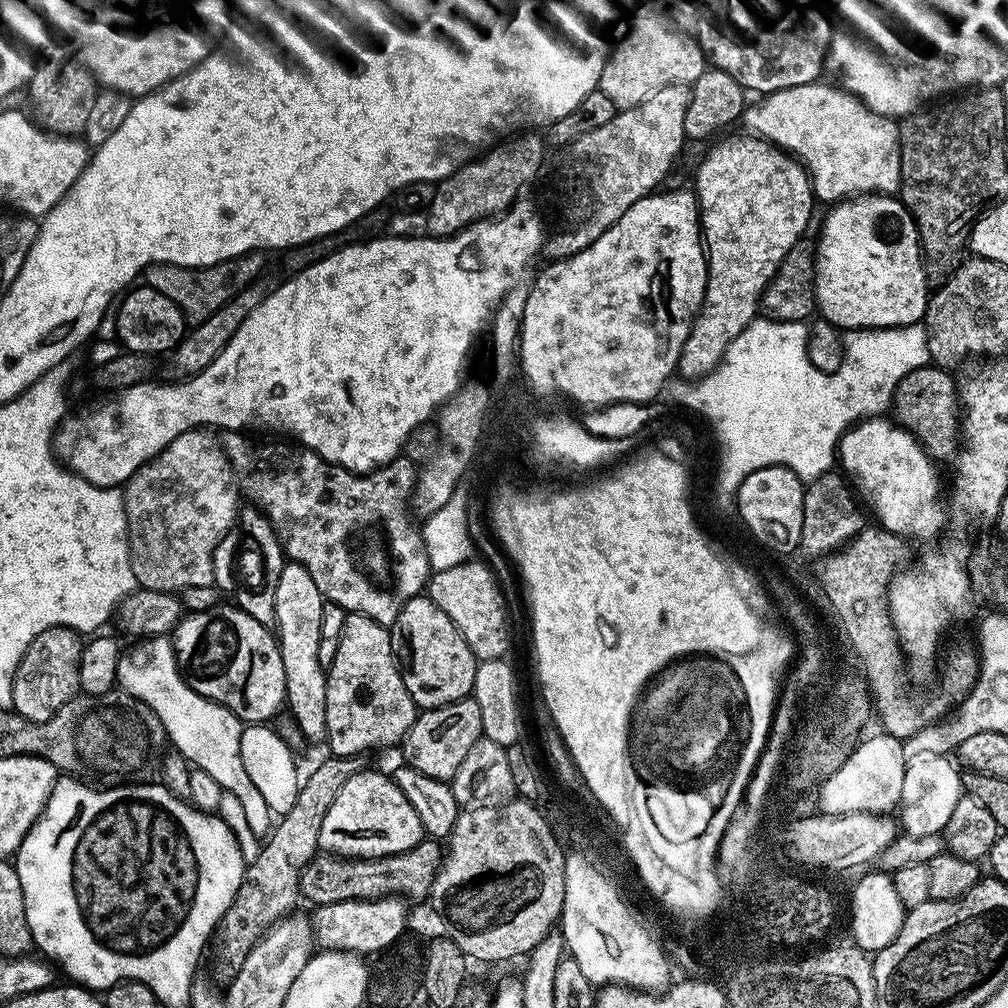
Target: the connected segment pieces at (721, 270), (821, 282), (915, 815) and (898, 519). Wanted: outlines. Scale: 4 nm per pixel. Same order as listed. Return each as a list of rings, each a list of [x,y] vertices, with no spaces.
[[[732,136],[710,149],[696,170],[700,231],[708,258],[704,301],[682,346],[681,377],[701,380],[722,362],[730,342],[760,312],[760,299],[790,246],[805,239],[812,220],[812,177],[796,157],[759,136]]]
[[[865,194],[855,198],[849,198],[833,203],[829,208],[832,209],[829,210],[828,217],[825,218],[824,225],[822,225],[820,228],[820,236],[818,235],[818,239],[816,240],[816,306],[819,315],[823,317],[823,319],[830,321],[831,324],[836,325],[836,327],[841,330],[851,330],[854,328],[901,328],[901,326],[904,324],[921,323],[921,321],[923,321],[924,319],[924,312],[928,309],[930,289],[928,286],[928,279],[926,278],[926,274],[924,273],[924,257],[920,251],[920,235],[918,234],[918,230],[916,229],[914,218],[908,212],[908,208],[906,207],[906,205],[901,202],[899,198],[892,194]]]
[[[918,751],[907,755],[904,763],[906,771],[902,780],[902,798],[898,805],[898,822],[905,835],[926,837],[945,831],[956,803],[964,795],[961,771],[949,760],[951,759],[947,755],[933,754],[930,751]]]
[[[869,418],[853,424],[848,433],[840,439],[838,464],[851,477],[854,484],[856,479],[855,487],[863,503],[869,509],[872,507],[876,511],[875,519],[882,529],[895,532],[905,538],[917,536],[920,540],[928,540],[943,530],[944,504],[940,501],[940,476],[936,473],[937,465],[924,451],[924,447],[899,424],[888,418]]]

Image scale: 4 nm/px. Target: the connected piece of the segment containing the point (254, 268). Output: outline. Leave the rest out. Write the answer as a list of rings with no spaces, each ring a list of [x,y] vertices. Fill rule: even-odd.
[[[260,250],[247,252],[245,256],[235,256],[232,260],[223,260],[205,268],[191,268],[181,264],[152,264],[144,269],[142,280],[147,287],[158,290],[158,294],[166,294],[166,298],[170,298],[174,306],[178,306],[185,321],[195,326],[209,320],[214,313],[222,310],[222,306],[226,306],[226,302],[230,302],[239,292],[261,279],[264,256],[265,253]]]

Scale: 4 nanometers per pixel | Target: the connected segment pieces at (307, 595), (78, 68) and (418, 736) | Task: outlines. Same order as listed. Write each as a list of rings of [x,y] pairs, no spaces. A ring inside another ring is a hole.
[[[285,563],[278,582],[271,589],[274,598],[274,614],[276,623],[274,635],[276,645],[282,654],[282,670],[286,670],[286,708],[291,719],[300,727],[300,735],[305,741],[320,740],[326,737],[326,669],[318,662],[318,642],[322,634],[322,614],[324,613],[325,599],[318,586],[314,586],[314,578],[300,564]]]
[[[49,43],[43,49],[38,63],[32,69],[32,76],[28,79],[26,93],[28,92],[28,100],[32,103],[31,115],[43,131],[54,136],[76,138],[83,133],[86,118],[94,107],[98,85],[92,77],[92,71],[80,63],[73,49],[71,52],[66,45],[56,43]]]
[[[465,698],[441,708],[423,709],[402,741],[404,756],[408,759],[405,761],[430,778],[450,782],[458,772],[462,758],[466,758],[470,746],[478,742],[483,734],[482,714],[478,711],[476,700]]]

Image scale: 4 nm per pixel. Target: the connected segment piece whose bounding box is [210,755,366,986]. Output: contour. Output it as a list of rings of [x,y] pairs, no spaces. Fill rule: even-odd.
[[[329,755],[312,773],[303,777],[298,794],[294,798],[294,806],[285,816],[279,817],[271,829],[270,835],[263,841],[260,853],[244,869],[242,886],[238,886],[238,894],[234,902],[220,919],[218,931],[214,936],[216,953],[212,956],[212,972],[210,976],[217,985],[227,986],[242,970],[242,962],[246,962],[246,954],[254,950],[254,946],[268,932],[268,929],[293,911],[300,895],[300,872],[313,856],[317,855],[320,843],[318,833],[322,831],[322,821],[326,818],[326,810],[330,810],[334,798],[338,798],[338,790],[346,786],[346,778],[356,772],[365,771],[365,757]]]

